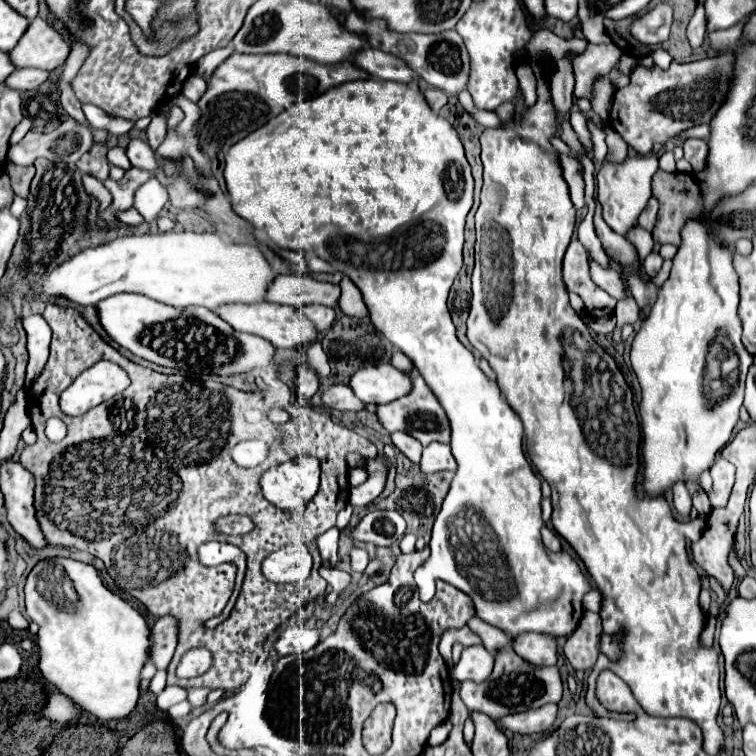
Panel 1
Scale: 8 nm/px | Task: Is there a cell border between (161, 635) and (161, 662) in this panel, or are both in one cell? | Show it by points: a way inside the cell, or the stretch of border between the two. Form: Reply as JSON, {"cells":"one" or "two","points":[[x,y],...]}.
{"cells":"one","points":[[158,651]]}

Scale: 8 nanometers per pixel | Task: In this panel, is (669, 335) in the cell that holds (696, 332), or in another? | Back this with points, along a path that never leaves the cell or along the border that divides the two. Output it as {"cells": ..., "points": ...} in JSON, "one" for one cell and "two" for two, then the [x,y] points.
{"cells":"one","points":[[683,333]]}

